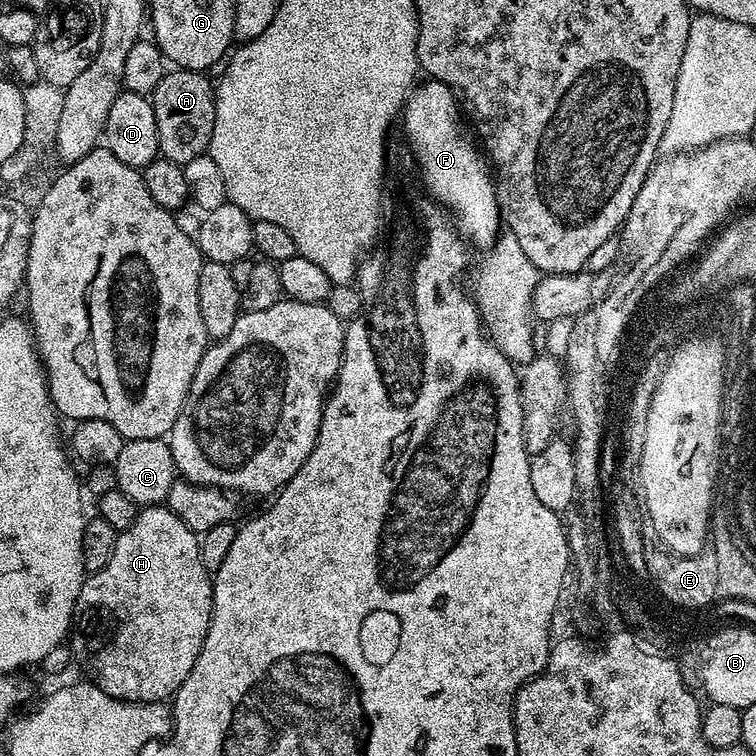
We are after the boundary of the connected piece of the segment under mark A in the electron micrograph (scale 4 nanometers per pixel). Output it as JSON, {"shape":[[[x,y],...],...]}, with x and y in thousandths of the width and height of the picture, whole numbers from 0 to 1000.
{"shape":[[[222,93],[200,122],[204,161],[209,161],[212,206],[239,220],[275,201],[283,177],[286,118],[269,95]]]}

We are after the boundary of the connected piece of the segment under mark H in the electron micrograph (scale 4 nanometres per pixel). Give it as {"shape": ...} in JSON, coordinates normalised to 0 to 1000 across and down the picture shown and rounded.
{"shape":[[[221,669],[187,671],[180,679],[176,693],[155,708],[151,733],[146,733],[146,743],[140,743],[140,749],[135,749],[135,754],[112,761],[111,774],[106,776],[106,788],[101,792],[103,825],[107,825],[127,845],[127,852],[132,856],[122,868],[122,889],[127,893],[124,896],[127,909],[157,926],[188,931],[205,931],[231,922],[241,902],[246,902],[251,886],[257,886],[257,876],[262,876],[265,856],[270,852],[275,829],[280,825],[282,771],[278,754],[265,737],[265,709],[254,704],[251,696],[246,696],[246,690],[241,690],[241,685],[235,685],[235,680],[230,680]]]}

